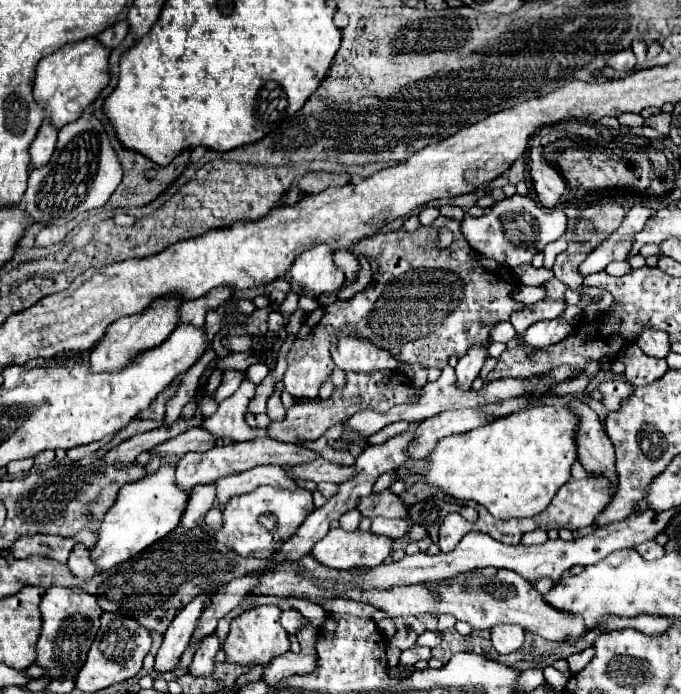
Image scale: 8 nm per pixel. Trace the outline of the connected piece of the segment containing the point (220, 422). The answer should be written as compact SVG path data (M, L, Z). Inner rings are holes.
M246 378L242 380L240 388L220 402L218 412L212 414L210 418L204 418L202 428L208 430L216 438L230 438L230 440L252 440L252 438L268 436L266 429L250 428L244 420L244 414L248 410L250 400L254 398L254 384Z

